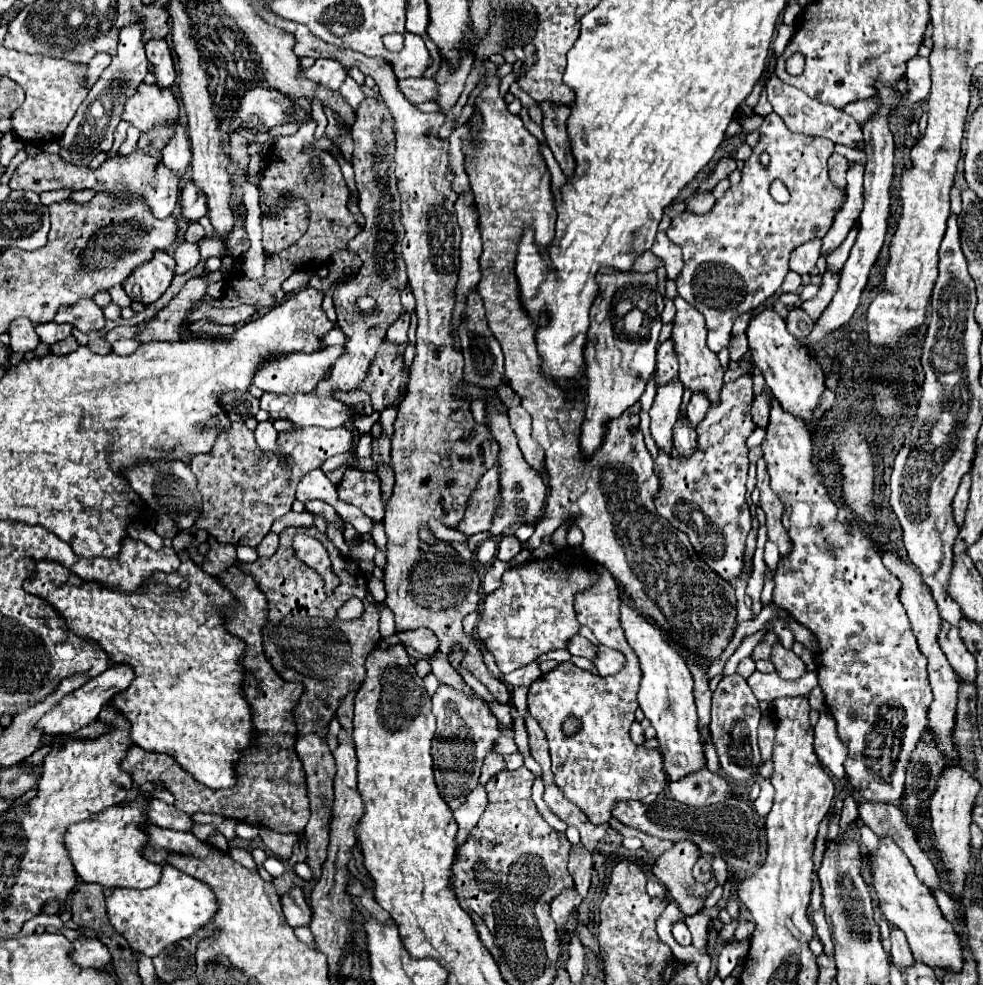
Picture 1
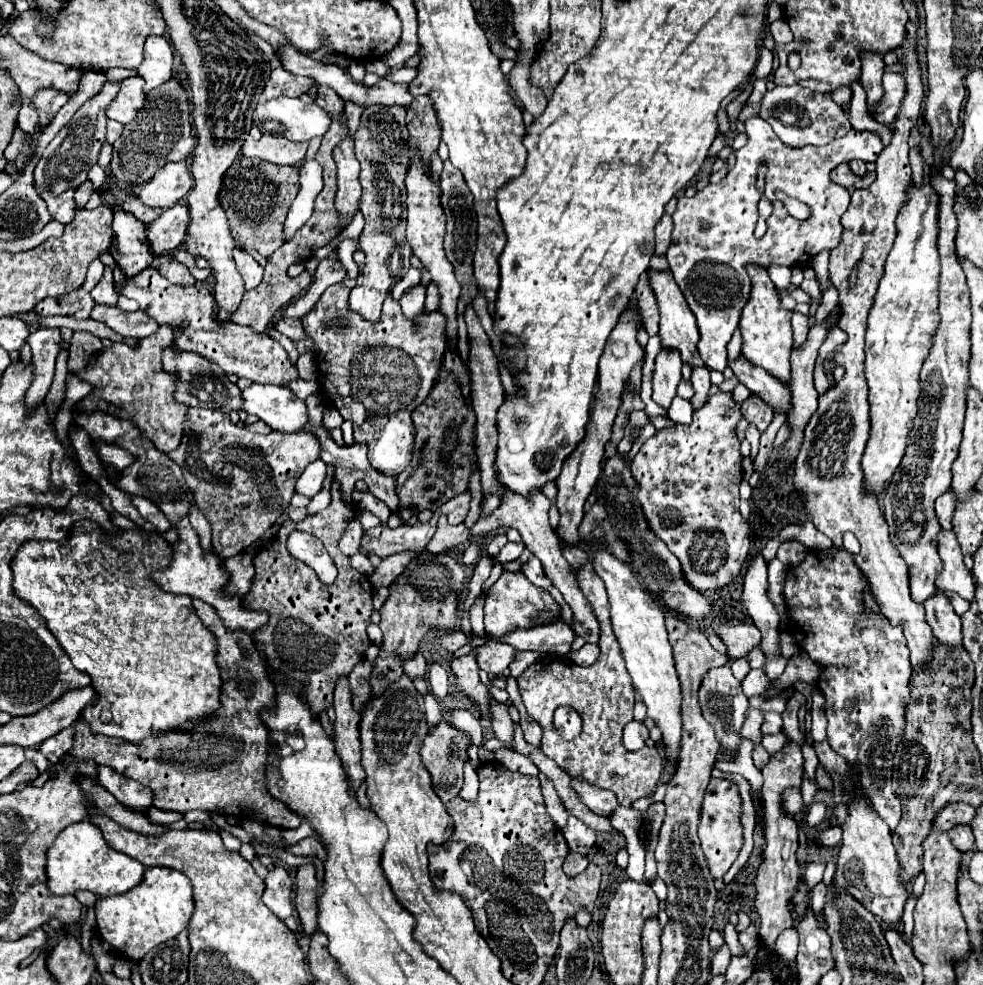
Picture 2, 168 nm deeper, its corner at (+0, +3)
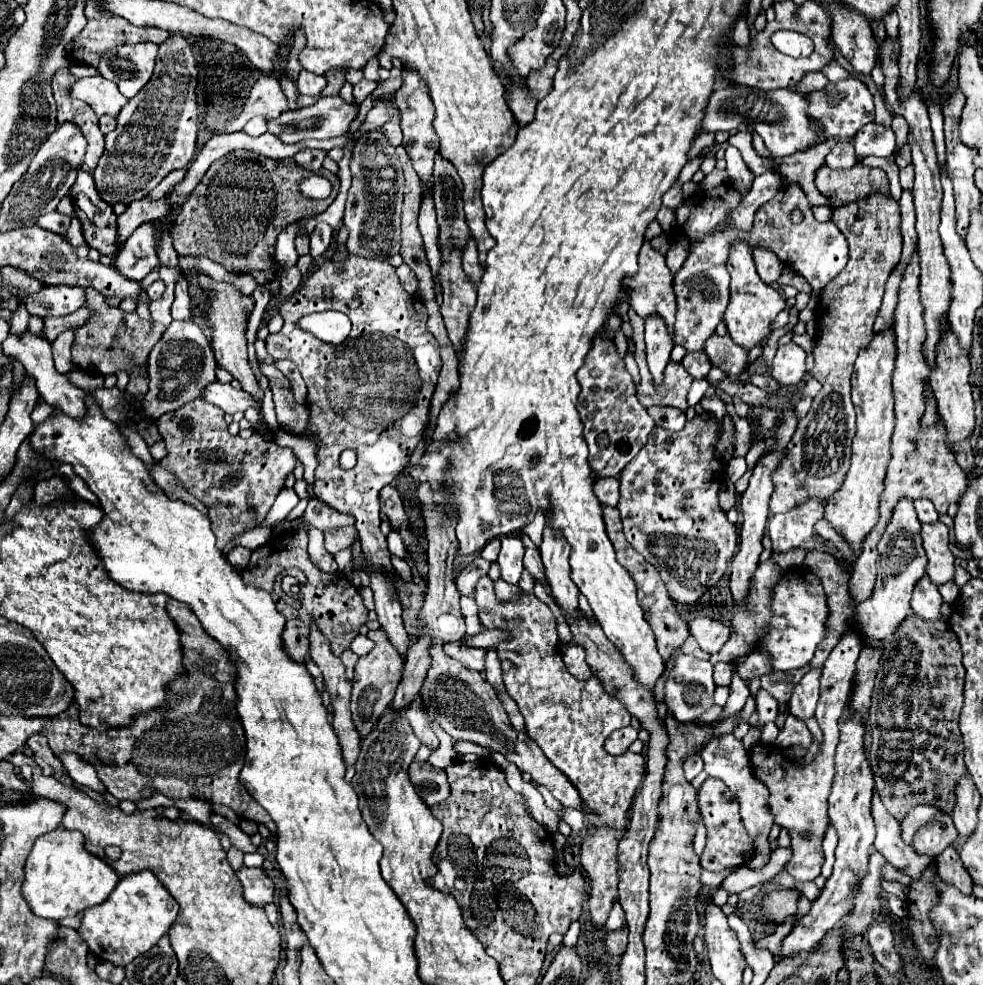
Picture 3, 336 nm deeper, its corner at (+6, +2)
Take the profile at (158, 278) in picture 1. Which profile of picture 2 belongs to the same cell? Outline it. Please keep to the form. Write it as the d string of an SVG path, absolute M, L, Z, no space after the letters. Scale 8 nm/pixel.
M108 205L114 213L114 241L110 243L110 255L122 267L126 277L140 273L150 267L154 255L150 253L146 241L146 225L138 221L132 213L118 209L118 205Z

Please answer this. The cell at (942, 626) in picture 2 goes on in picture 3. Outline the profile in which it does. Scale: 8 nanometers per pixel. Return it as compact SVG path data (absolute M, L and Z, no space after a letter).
M924 576L914 590L912 596L912 610L924 620L942 620L942 594L936 586L932 586L930 578Z

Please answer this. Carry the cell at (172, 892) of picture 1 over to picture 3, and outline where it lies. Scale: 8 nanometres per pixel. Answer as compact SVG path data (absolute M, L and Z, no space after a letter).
M140 870L122 876L106 902L84 910L78 932L100 960L110 960L116 966L128 966L136 956L148 952L164 934L168 934L176 916L178 902L164 888L158 876L152 870Z

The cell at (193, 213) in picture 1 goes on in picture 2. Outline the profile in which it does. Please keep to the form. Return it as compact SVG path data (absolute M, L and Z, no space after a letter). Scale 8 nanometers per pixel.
M174 205L162 211L152 223L146 225L146 239L150 241L150 253L158 257L176 249L186 237L188 221L190 211L186 205Z

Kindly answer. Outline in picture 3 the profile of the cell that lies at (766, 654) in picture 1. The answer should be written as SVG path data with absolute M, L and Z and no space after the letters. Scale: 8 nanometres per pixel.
M694 618L690 624L690 634L698 640L700 648L708 654L716 654L732 636L732 628L712 620L712 618Z

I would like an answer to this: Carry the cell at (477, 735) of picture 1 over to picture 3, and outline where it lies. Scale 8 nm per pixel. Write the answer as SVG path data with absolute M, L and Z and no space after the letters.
M414 760L410 764L410 778L412 784L418 792L418 796L428 804L440 804L448 798L450 794L450 786L448 786L448 776L442 768L434 768L430 762L420 762Z

